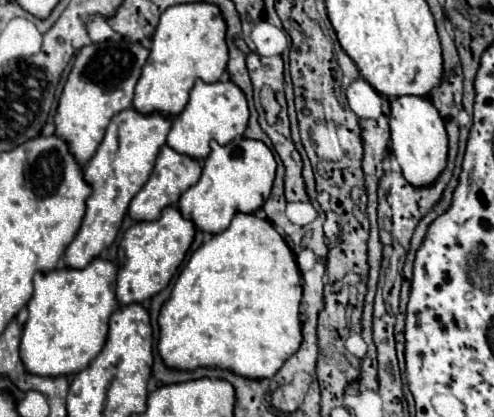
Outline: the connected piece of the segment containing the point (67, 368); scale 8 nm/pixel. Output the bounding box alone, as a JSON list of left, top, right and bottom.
[20,258,116,378]

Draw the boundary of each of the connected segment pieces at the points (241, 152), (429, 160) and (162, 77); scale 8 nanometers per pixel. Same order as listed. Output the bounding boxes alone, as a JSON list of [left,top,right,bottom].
[[178,136,276,234],[390,96,448,186],[132,2,226,118]]

